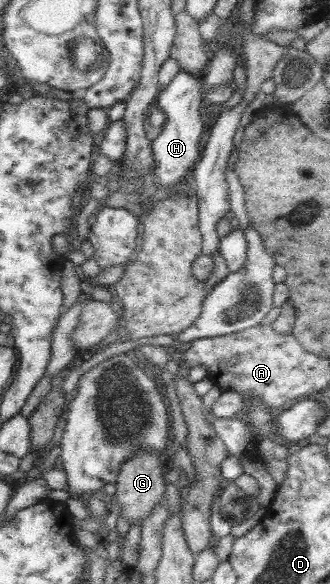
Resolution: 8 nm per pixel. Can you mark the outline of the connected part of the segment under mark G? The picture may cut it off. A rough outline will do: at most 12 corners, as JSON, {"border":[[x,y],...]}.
{"border":[[138,450],[119,469],[120,513],[140,524],[165,499],[165,463]]}

